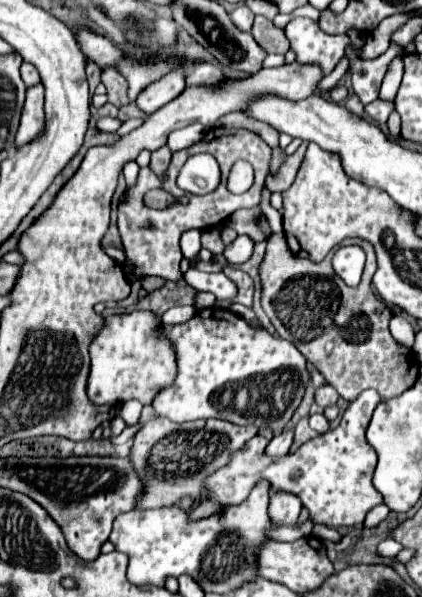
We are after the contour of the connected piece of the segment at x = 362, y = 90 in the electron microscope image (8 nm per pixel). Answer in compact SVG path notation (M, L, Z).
M392 42L390 48L374 60L360 60L360 58L356 58L356 54L350 54L352 88L362 104L370 104L378 98L378 88L388 70L388 64L392 62L394 56L398 56L402 52L404 52L404 46Z

